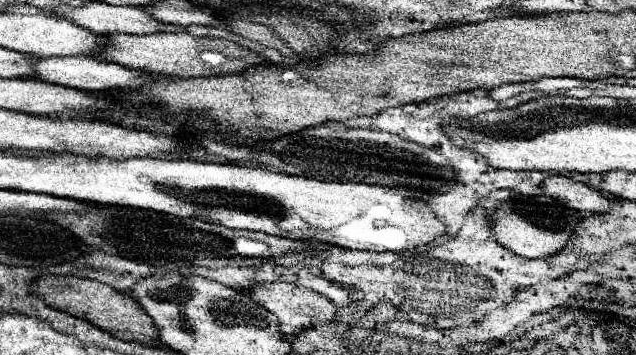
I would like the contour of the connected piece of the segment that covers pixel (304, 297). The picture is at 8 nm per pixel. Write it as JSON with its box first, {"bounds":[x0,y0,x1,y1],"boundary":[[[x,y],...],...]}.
{"bounds":[248,281,336,335],"boundary":[[[274,281],[274,283],[260,283],[248,289],[248,295],[262,305],[264,309],[268,309],[270,313],[274,313],[280,321],[280,331],[288,333],[288,335],[296,335],[306,327],[314,327],[318,323],[324,321],[332,321],[336,317],[336,307],[322,295],[306,289],[306,287],[298,287],[294,283],[284,283],[284,281]]]}

